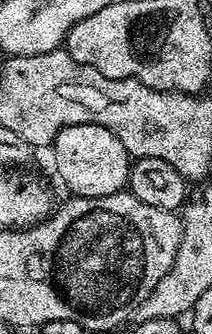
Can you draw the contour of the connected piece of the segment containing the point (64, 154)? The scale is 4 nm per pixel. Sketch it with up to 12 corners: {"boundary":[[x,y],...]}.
{"boundary":[[98,124],[62,128],[50,153],[69,195],[121,193],[130,156]]}

